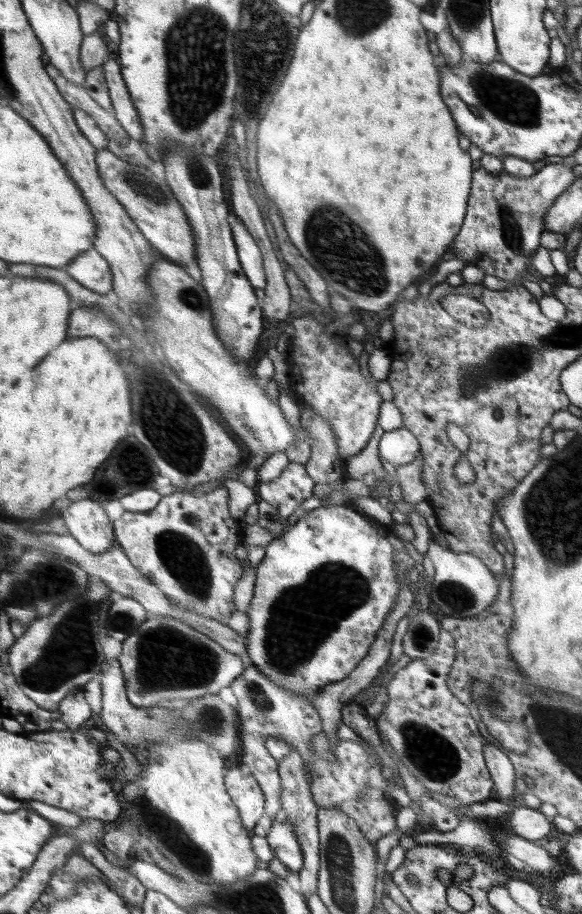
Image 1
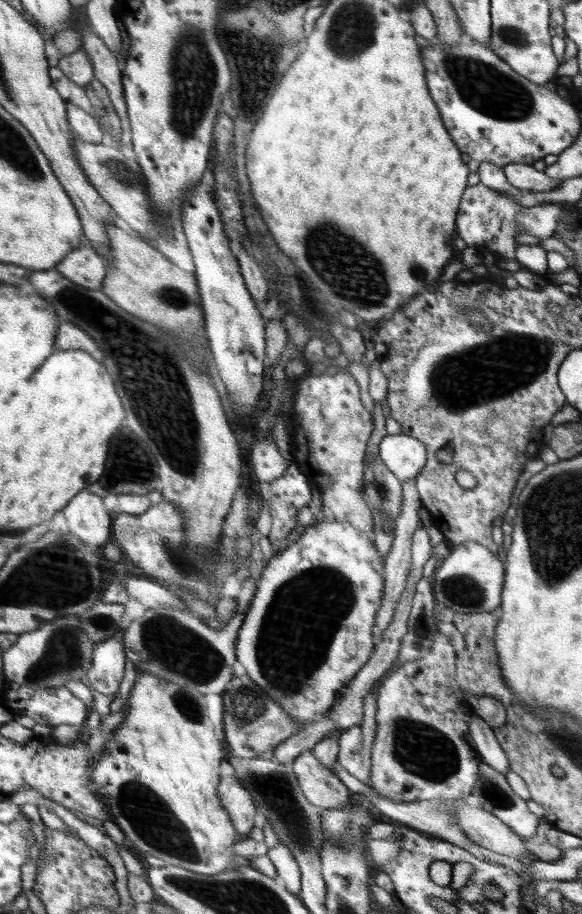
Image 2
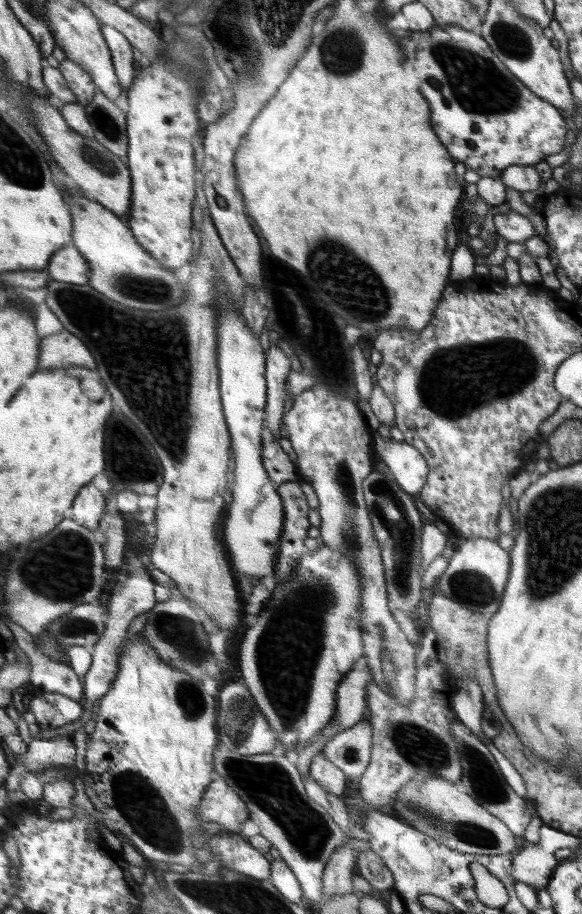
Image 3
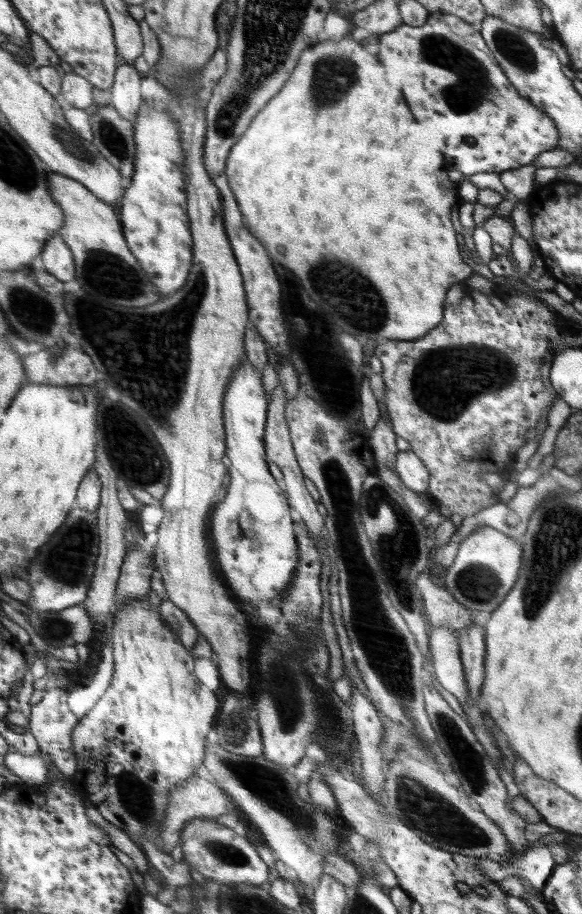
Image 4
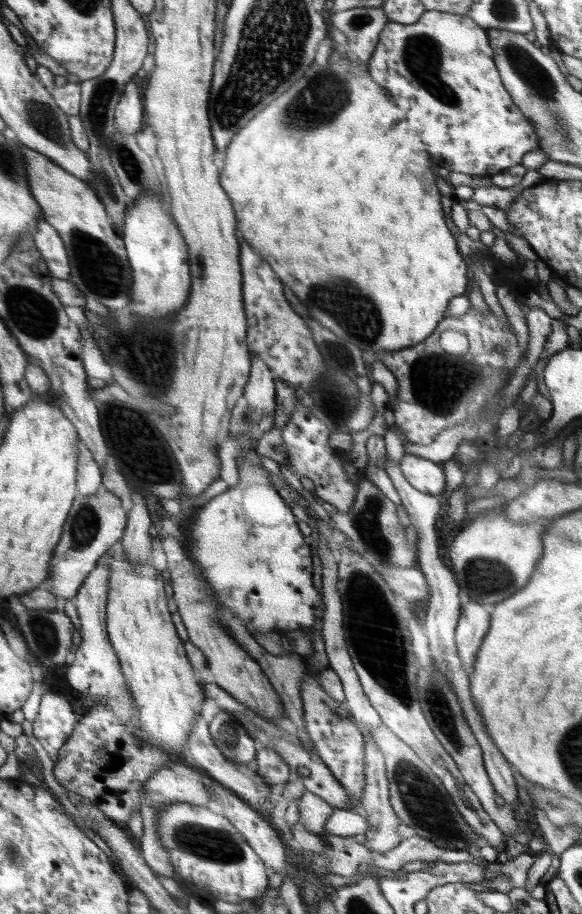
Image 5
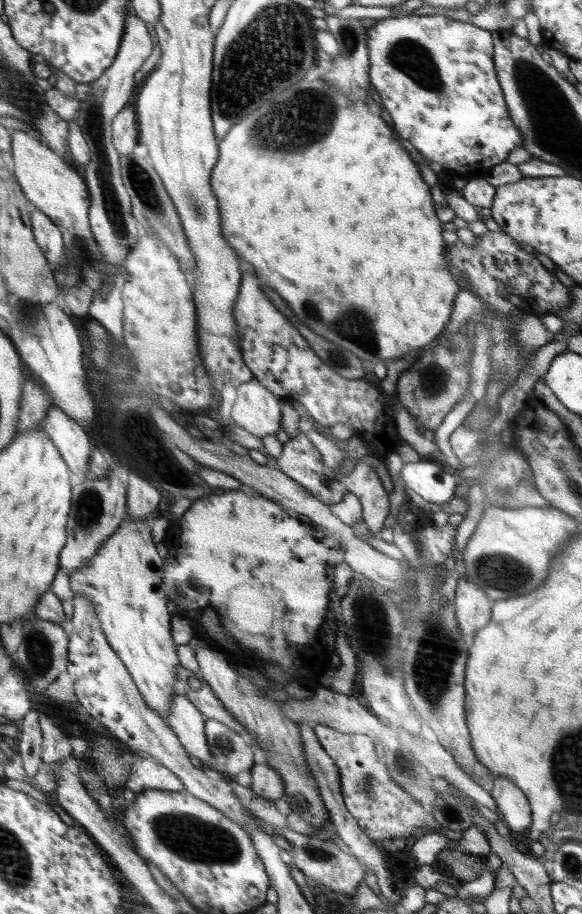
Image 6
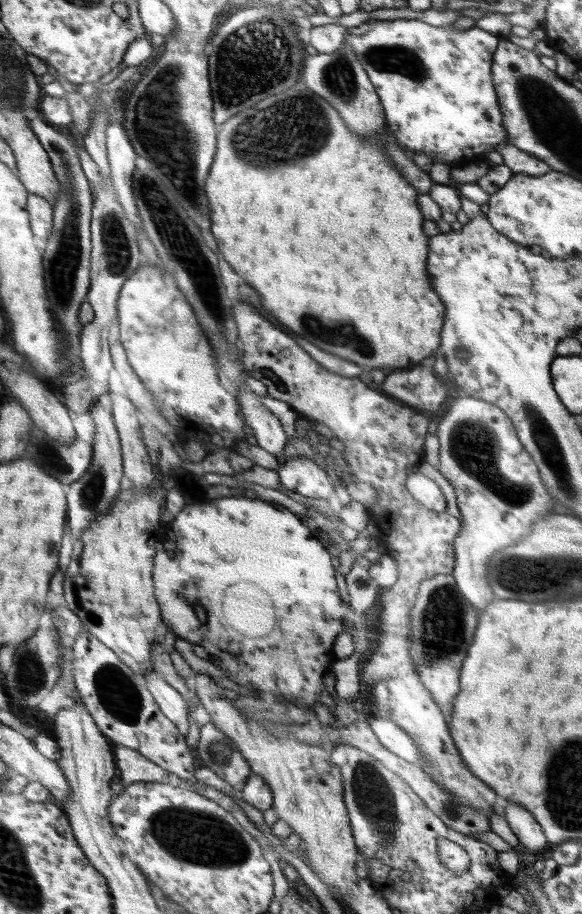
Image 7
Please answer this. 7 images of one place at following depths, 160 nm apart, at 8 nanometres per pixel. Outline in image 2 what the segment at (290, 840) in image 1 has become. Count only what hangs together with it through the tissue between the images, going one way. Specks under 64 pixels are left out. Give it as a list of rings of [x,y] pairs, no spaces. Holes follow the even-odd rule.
[[[279,842],[269,848],[267,857],[277,867],[276,879],[286,887],[286,890],[299,894],[301,892],[301,869],[292,850],[284,842]]]

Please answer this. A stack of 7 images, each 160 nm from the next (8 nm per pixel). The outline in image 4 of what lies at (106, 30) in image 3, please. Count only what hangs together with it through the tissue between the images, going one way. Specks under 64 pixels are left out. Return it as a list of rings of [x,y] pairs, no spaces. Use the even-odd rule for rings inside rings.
[[[118,57],[116,80],[113,82],[113,88],[109,90],[111,94],[109,102],[122,118],[134,125],[142,106],[143,98],[140,93],[142,78],[134,65],[121,62],[122,59]]]

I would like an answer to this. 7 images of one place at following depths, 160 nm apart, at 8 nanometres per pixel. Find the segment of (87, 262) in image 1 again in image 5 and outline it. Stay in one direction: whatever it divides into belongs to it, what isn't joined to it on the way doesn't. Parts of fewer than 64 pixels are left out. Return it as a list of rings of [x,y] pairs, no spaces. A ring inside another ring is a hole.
[[[38,222],[38,230],[33,234],[33,239],[37,249],[49,263],[50,272],[55,277],[67,279],[72,272],[72,264],[69,262],[68,251],[59,232],[48,222]]]

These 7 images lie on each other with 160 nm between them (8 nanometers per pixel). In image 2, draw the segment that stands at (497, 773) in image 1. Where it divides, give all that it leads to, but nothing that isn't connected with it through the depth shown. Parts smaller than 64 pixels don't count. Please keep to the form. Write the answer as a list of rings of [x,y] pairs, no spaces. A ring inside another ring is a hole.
[[[476,714],[470,717],[469,727],[471,739],[480,753],[481,760],[486,761],[496,772],[505,776],[510,769],[508,757],[499,745],[494,730]]]

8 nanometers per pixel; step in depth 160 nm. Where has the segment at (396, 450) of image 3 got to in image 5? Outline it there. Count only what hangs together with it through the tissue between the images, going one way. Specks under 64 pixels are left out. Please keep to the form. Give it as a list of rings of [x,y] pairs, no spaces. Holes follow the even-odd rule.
[[[407,454],[399,463],[399,468],[408,484],[420,493],[436,496],[445,488],[445,476],[440,463]]]

